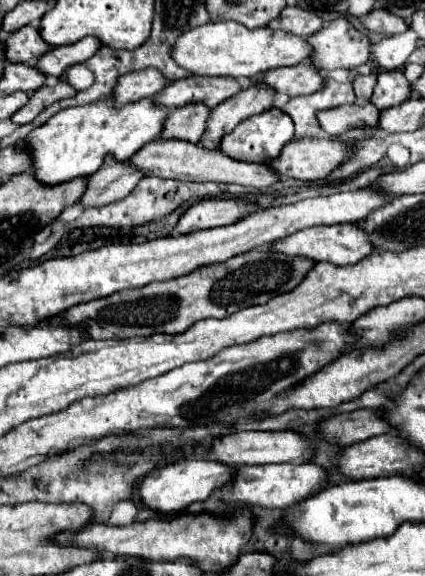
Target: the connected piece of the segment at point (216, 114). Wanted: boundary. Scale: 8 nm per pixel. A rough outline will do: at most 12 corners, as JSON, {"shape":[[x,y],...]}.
{"shape":[[249,84],[211,110],[201,144],[209,150],[241,120],[275,108],[277,92]]}

